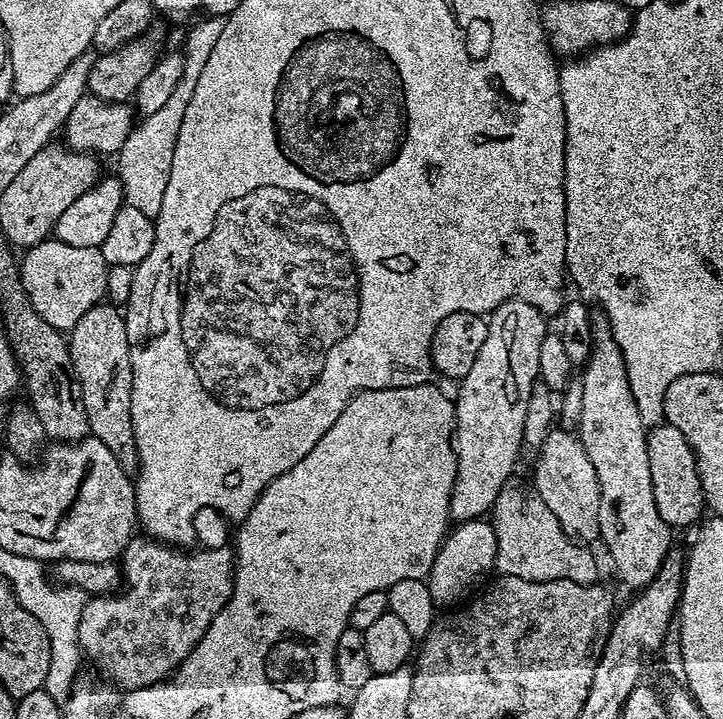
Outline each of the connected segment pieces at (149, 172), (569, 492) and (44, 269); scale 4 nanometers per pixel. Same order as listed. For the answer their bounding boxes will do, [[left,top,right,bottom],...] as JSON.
[[118,15,225,218],[532,426,600,542],[20,238,109,330]]

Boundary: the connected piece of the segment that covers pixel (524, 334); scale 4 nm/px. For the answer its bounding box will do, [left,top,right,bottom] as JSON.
[450,300,549,521]

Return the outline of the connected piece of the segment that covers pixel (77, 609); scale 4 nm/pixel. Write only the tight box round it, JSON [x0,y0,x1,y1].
[12,558,86,698]

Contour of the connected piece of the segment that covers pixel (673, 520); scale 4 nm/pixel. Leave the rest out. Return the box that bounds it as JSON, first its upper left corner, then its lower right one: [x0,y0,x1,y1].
[647,422,706,530]

